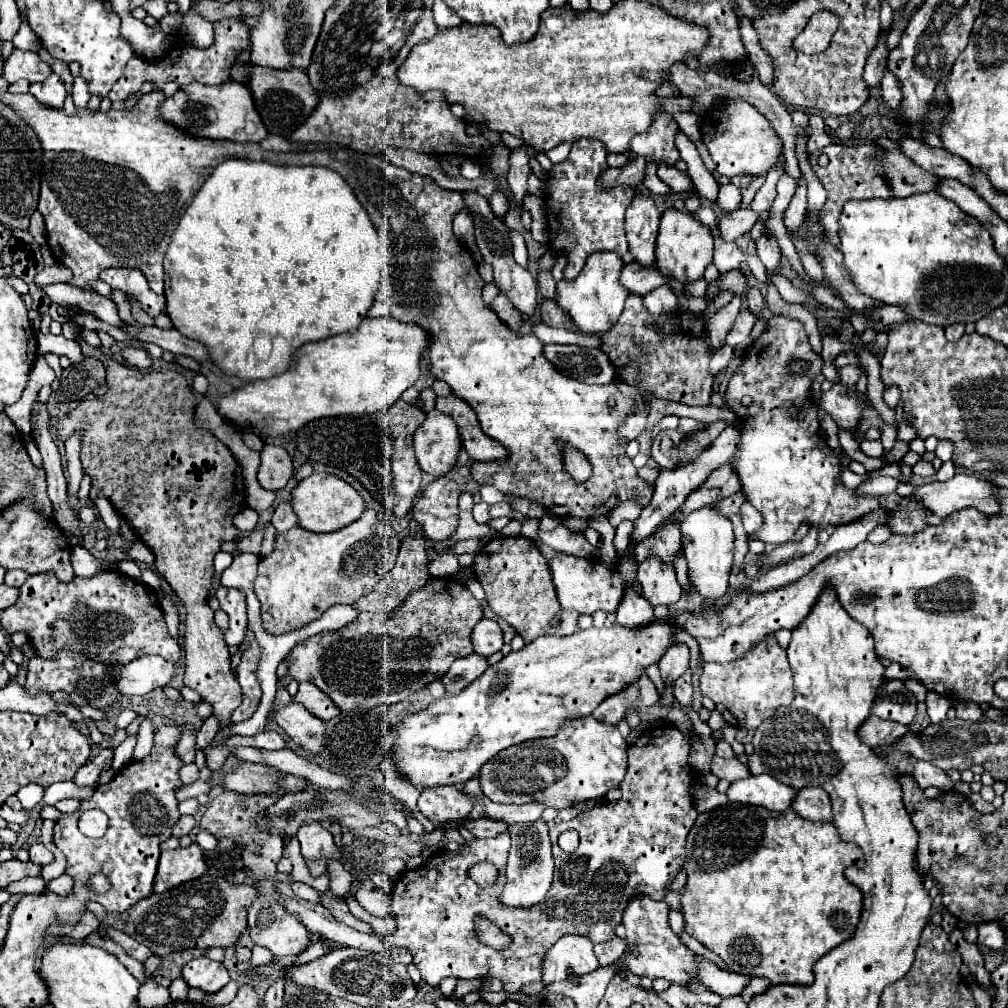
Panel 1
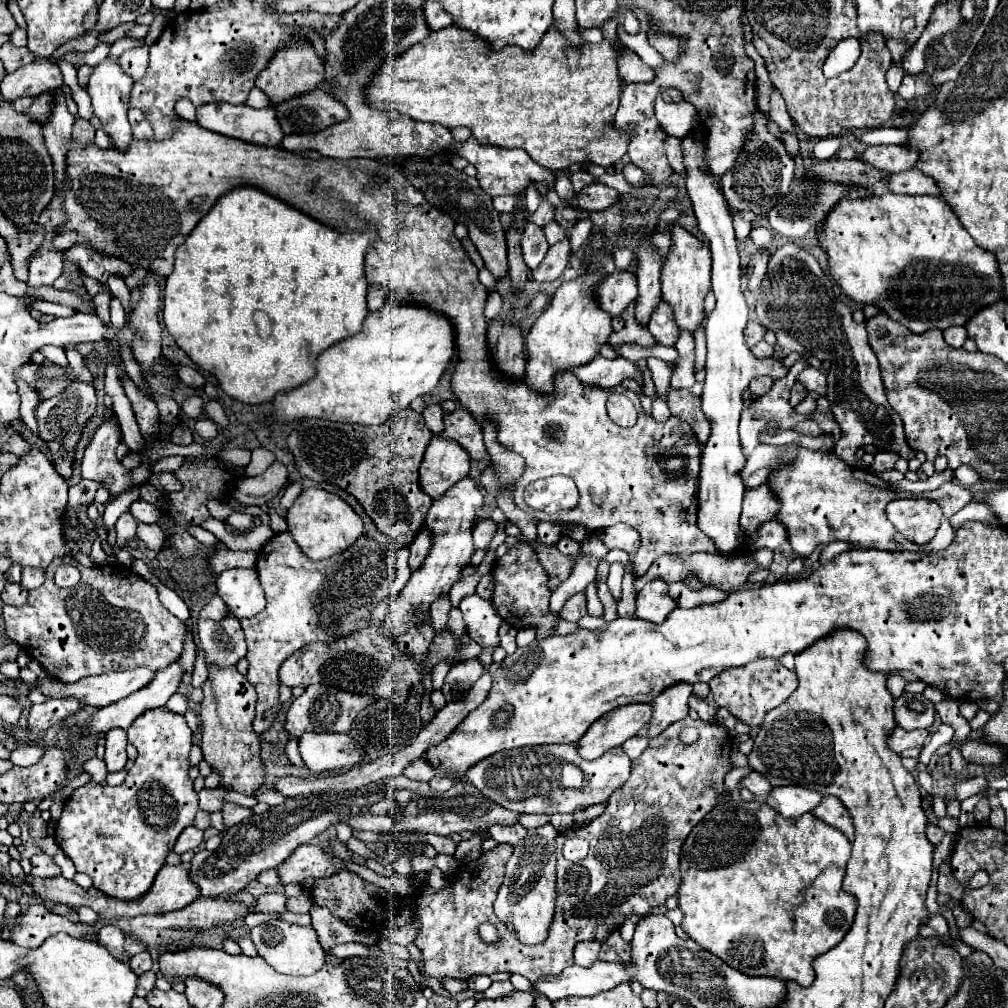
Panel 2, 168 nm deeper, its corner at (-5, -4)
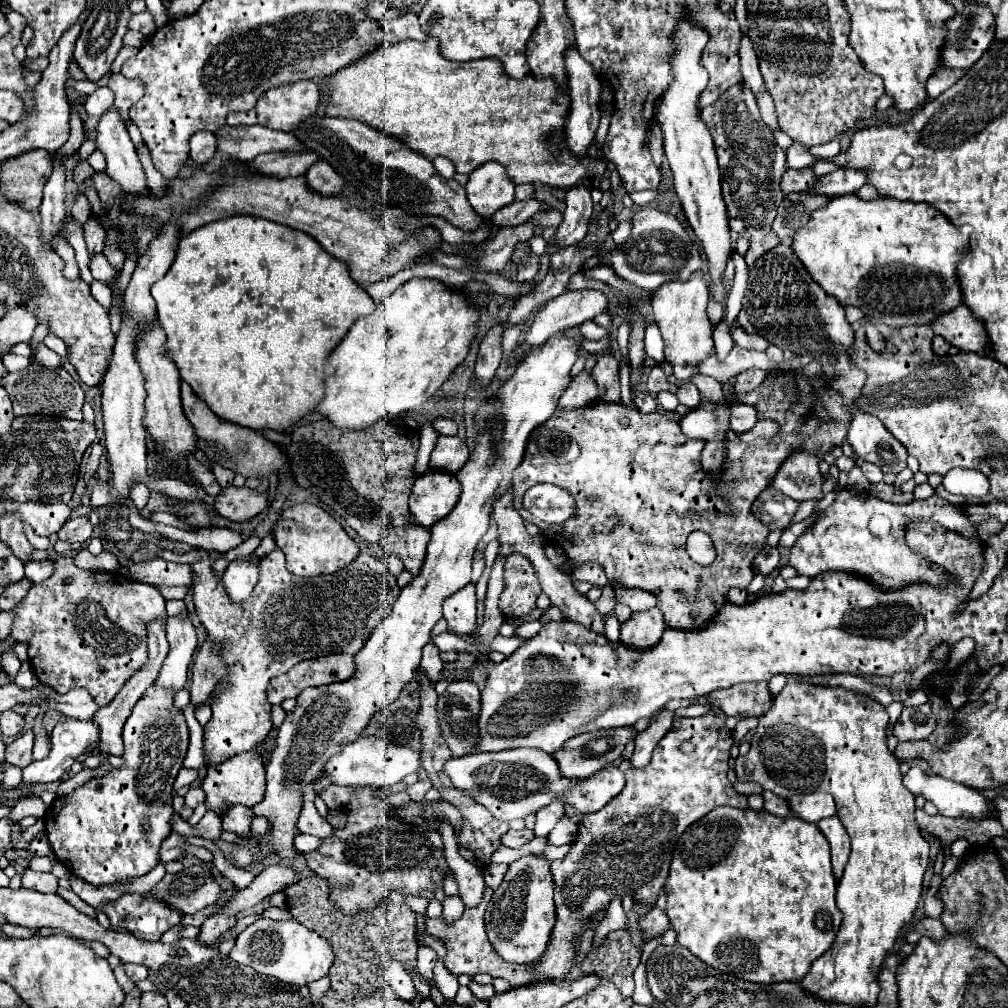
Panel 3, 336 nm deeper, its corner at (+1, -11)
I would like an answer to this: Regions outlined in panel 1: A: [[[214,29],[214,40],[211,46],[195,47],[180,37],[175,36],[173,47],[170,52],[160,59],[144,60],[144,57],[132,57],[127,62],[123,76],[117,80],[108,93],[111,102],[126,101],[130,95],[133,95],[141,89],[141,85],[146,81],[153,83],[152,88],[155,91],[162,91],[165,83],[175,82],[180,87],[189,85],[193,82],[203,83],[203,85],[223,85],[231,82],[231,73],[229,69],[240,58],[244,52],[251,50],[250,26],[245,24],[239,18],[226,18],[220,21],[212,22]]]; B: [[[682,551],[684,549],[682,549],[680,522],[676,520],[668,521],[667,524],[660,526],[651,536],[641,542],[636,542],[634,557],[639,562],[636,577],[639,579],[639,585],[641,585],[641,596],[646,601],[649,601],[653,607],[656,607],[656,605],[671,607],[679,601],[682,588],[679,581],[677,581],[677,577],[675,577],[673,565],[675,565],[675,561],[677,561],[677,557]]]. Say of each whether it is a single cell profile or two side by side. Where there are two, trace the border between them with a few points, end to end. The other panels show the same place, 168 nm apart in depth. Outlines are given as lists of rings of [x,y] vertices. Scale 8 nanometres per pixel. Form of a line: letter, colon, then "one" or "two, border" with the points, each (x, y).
A: one
B: two, border (639, 564), (649, 556), (656, 555), (672, 568)

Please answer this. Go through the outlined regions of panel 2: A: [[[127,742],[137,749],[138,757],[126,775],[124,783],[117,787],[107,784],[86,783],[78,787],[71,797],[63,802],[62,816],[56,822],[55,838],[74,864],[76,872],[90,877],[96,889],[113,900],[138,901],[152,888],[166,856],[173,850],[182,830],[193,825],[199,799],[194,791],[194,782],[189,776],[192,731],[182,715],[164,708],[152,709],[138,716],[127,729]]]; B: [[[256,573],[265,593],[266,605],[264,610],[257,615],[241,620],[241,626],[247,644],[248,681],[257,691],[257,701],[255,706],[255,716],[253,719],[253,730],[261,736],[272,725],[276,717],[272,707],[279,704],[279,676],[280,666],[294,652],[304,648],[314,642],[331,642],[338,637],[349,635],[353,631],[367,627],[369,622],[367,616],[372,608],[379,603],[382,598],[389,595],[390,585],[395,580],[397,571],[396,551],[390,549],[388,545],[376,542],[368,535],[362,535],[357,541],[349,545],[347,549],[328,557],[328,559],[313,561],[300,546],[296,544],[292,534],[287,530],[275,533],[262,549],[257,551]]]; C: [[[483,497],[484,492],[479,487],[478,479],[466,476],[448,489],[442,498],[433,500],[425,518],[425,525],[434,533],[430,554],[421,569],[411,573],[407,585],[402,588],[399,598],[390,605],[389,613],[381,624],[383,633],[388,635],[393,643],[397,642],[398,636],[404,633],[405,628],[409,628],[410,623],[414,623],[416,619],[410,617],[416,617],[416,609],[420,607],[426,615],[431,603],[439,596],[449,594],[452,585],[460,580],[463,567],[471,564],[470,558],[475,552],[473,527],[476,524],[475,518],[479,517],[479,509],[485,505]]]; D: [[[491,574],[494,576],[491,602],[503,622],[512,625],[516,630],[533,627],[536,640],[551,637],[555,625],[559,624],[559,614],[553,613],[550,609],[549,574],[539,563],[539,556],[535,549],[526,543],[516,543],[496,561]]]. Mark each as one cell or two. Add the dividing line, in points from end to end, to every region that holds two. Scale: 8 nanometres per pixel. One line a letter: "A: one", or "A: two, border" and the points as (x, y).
A: one
B: one
C: one
D: one

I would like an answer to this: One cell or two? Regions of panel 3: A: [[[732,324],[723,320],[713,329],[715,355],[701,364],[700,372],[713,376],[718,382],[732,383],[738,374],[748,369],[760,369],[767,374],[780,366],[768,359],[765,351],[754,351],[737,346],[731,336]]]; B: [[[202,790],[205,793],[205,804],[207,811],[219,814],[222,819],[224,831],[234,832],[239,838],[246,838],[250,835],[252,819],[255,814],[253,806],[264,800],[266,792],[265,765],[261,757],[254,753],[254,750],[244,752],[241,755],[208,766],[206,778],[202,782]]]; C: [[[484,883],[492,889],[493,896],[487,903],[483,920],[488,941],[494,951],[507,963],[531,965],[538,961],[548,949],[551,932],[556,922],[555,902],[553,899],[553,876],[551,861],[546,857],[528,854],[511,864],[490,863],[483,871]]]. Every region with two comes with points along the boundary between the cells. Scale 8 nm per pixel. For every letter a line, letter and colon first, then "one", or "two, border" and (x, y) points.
A: two, border (734, 344), (722, 360), (717, 359), (715, 355)
B: two, border (251, 808), (236, 804), (220, 816)
C: two, border (509, 864), (508, 870), (494, 891)

